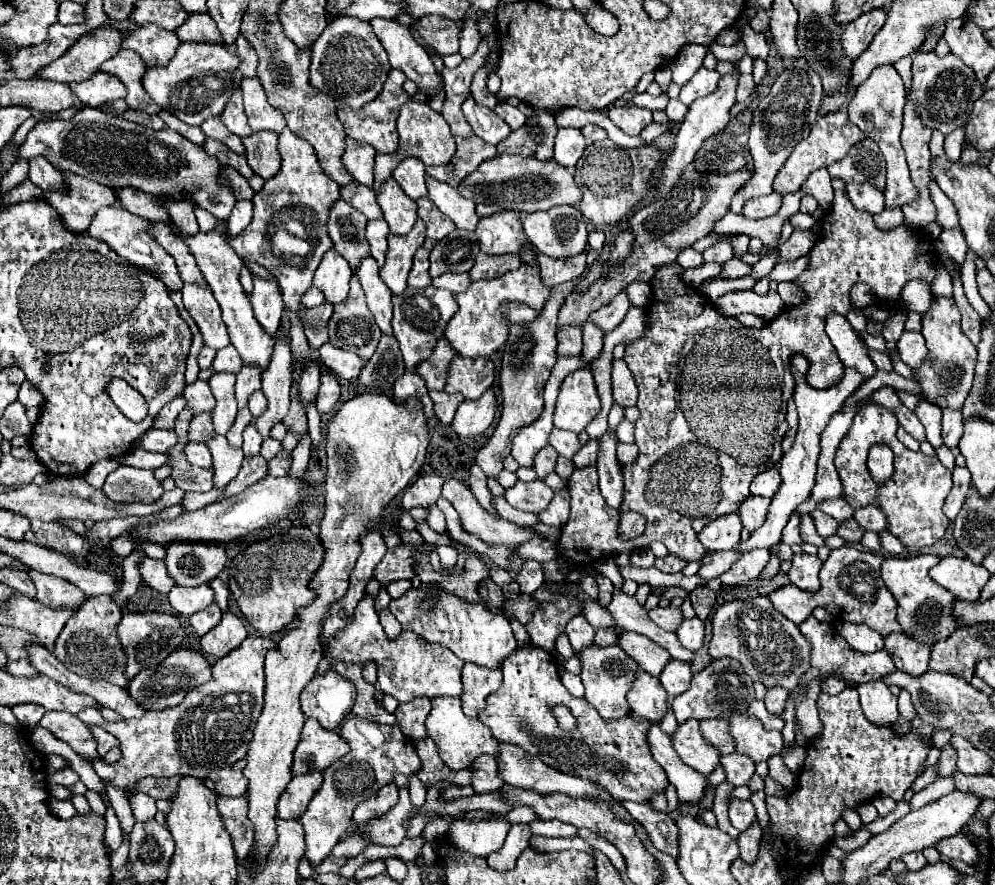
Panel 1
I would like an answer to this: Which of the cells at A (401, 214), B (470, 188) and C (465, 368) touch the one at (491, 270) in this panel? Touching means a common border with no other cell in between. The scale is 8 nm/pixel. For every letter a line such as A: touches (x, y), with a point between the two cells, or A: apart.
A: apart
B: apart
C: apart

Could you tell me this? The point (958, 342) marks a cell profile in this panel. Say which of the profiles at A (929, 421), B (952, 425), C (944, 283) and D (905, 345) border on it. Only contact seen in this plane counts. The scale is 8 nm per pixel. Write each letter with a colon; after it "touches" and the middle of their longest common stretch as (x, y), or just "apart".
A: touches (933, 403)
B: touches (951, 408)
C: touches (943, 297)
D: touches (926, 347)

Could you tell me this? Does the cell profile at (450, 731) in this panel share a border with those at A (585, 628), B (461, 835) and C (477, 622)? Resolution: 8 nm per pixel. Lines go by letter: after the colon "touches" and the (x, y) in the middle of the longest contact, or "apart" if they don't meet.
A: apart
B: apart
C: apart

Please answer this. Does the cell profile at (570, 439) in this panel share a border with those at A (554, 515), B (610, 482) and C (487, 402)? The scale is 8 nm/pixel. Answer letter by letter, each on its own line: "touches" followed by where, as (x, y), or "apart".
A: apart
B: apart
C: apart

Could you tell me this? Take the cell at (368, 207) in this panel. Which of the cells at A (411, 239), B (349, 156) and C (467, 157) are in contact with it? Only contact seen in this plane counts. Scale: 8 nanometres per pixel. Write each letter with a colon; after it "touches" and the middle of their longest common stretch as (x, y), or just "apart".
A: apart
B: touches (362, 183)
C: apart

